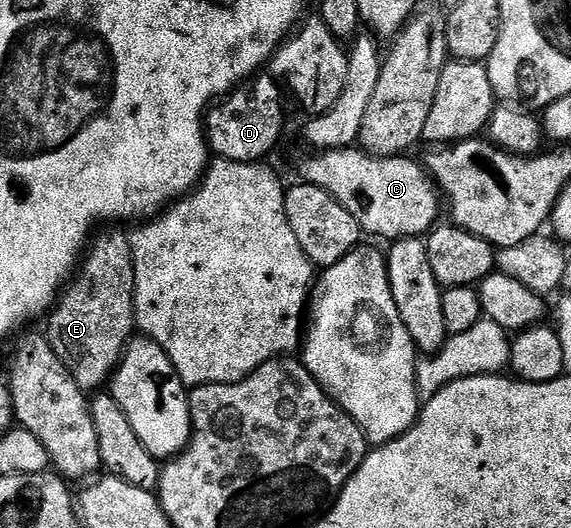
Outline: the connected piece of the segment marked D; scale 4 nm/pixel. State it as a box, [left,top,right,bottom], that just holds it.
[205,73,283,163]

